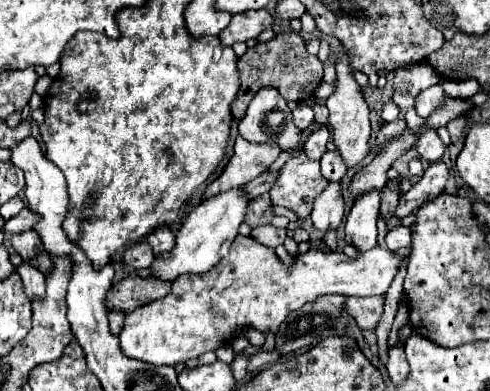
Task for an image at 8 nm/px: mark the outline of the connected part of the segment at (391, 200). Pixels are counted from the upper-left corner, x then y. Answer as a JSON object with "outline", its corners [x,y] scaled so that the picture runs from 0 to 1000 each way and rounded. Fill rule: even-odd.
{"outline":[[[794,463],[782,483],[782,509],[778,509],[778,555],[794,565],[806,550],[806,529],[814,519],[814,473]]]}

